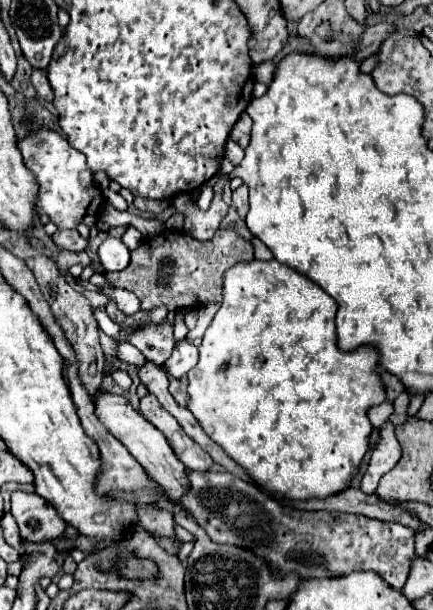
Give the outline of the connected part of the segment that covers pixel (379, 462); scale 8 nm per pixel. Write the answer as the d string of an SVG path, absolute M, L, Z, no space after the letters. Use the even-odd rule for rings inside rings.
M386 422L382 428L380 428L380 442L376 446L376 450L372 452L372 458L370 458L370 464L366 468L366 474L362 476L362 492L366 494L376 494L376 488L378 488L378 482L380 478L390 472L396 462L400 460L400 444L394 436L394 424L392 422Z

